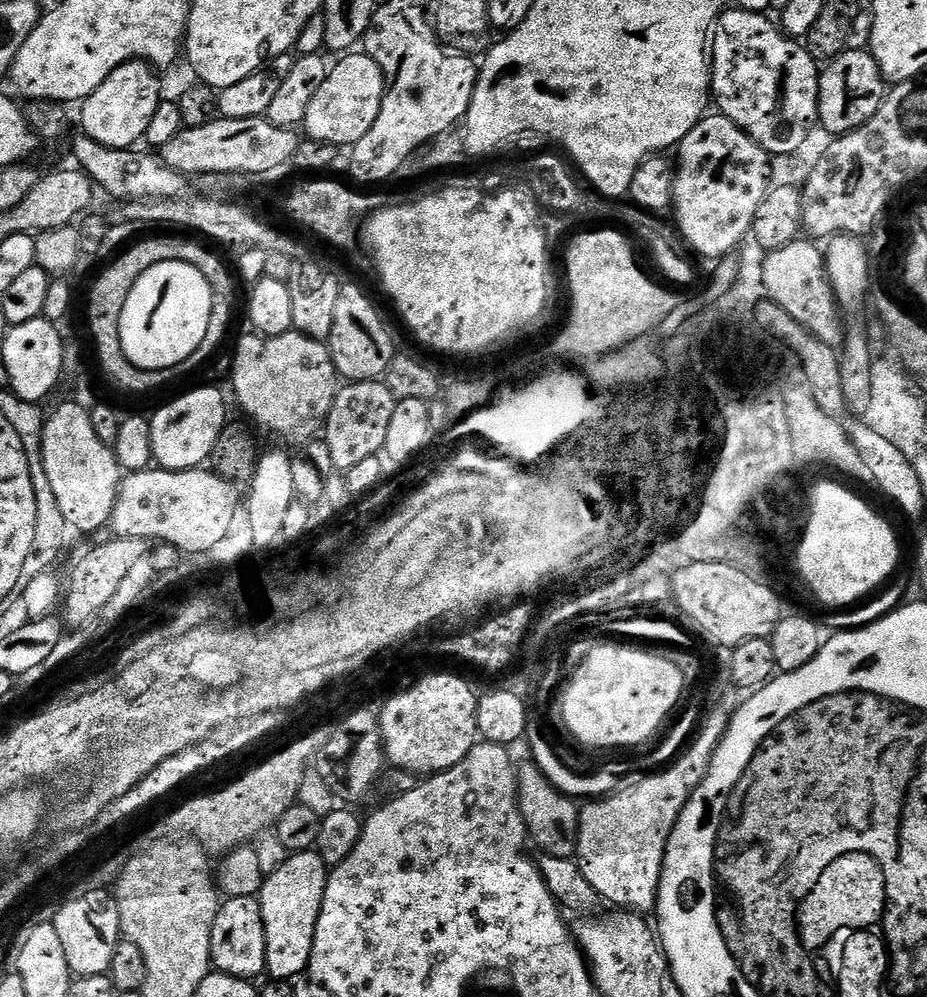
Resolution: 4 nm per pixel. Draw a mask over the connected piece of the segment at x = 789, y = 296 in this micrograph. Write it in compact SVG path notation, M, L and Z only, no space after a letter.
M808 238L791 240L786 246L767 253L765 264L762 266L762 282L767 292L767 299L781 308L790 318L800 324L813 337L822 338L831 346L840 346L845 343L846 331L844 332L844 320L840 317L842 308L836 301L832 292L831 282L825 272L825 253L821 245Z

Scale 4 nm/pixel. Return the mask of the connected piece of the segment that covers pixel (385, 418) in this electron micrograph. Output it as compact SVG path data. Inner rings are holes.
M358 380L348 382L337 391L334 406L322 429L323 435L340 436L328 448L331 467L347 470L385 451L386 434L389 433L390 418L397 404L396 395L380 380Z

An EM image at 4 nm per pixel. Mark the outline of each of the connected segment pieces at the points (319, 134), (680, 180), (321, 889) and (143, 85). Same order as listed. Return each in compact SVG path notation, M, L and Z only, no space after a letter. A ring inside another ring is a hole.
M366 54L356 55L341 55L337 59L340 61L331 65L326 82L322 82L318 94L314 94L314 102L310 102L310 110L306 110L302 125L303 131L308 131L307 139L321 144L351 146L360 141L370 126L374 126L384 101L386 77L374 58Z
M721 114L712 115L705 115L678 145L680 161L674 167L670 208L671 211L676 211L676 224L680 227L685 242L698 255L705 256L710 262L716 262L723 256L733 255L746 234L752 231L754 214L758 214L758 206L762 206L762 198L773 183L774 160L766 149L756 144L730 118ZM711 232L712 241L704 240Z
M298 852L287 857L285 864L269 871L260 888L258 899L262 926L266 934L267 975L274 980L295 981L308 969L310 954L314 950L314 930L322 910L322 898L328 885L329 865L319 852Z
M130 60L118 66L118 70L114 70L110 78L106 78L106 82L102 82L102 86L98 86L98 90L94 90L94 94L83 101L81 108L84 109L80 112L80 120L84 123L83 135L107 148L131 149L139 145L162 99L160 80L155 74L143 60Z

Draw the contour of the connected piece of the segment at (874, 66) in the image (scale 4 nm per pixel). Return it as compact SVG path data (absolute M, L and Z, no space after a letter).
M864 48L845 50L823 65L818 86L819 125L835 137L858 130L882 106L886 95L886 81L871 51Z

